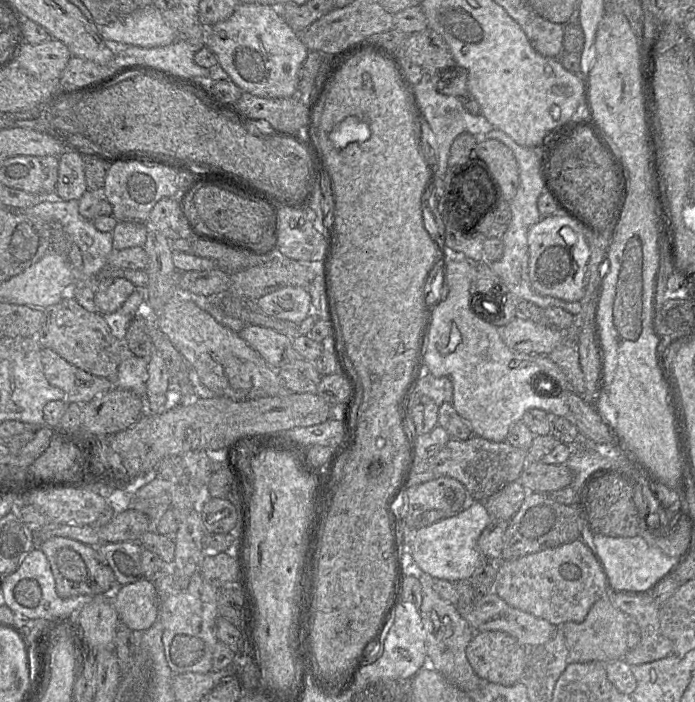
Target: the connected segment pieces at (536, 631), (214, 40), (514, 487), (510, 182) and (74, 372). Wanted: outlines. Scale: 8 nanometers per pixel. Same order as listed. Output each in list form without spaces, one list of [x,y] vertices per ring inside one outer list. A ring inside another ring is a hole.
[[[489,592],[477,599],[470,609],[460,610],[474,632],[502,631],[516,638],[524,647],[533,648],[549,641],[556,632],[557,626],[545,619],[507,604],[495,592]]]
[[[239,3],[227,20],[206,28],[205,47],[215,54],[218,64],[243,92],[262,98],[298,96],[298,71],[309,50],[300,39],[299,34],[285,22],[277,6]]]
[[[514,481],[490,496],[484,504],[492,519],[510,521],[521,507],[527,493],[519,481]]]
[[[484,139],[476,145],[476,157],[487,164],[486,171],[498,185],[501,198],[512,200],[519,185],[518,163],[513,151],[497,139]]]
[[[41,347],[40,354],[46,379],[65,392],[68,403],[85,404],[115,387],[113,380],[78,368],[50,348]]]

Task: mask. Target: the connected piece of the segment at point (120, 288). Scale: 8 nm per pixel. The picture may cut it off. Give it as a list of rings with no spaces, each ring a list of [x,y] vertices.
[[[123,277],[99,279],[94,283],[94,302],[100,314],[110,314],[119,309],[135,290]]]

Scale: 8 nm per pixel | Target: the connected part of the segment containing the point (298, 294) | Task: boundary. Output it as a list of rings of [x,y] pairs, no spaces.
[[[287,286],[257,300],[261,310],[275,318],[301,323],[312,314],[311,295],[305,287]]]

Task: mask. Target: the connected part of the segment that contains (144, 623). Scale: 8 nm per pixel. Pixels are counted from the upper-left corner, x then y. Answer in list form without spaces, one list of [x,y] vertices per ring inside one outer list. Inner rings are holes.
[[[147,578],[118,586],[109,597],[119,621],[132,631],[145,631],[157,619],[157,590],[154,582]]]

